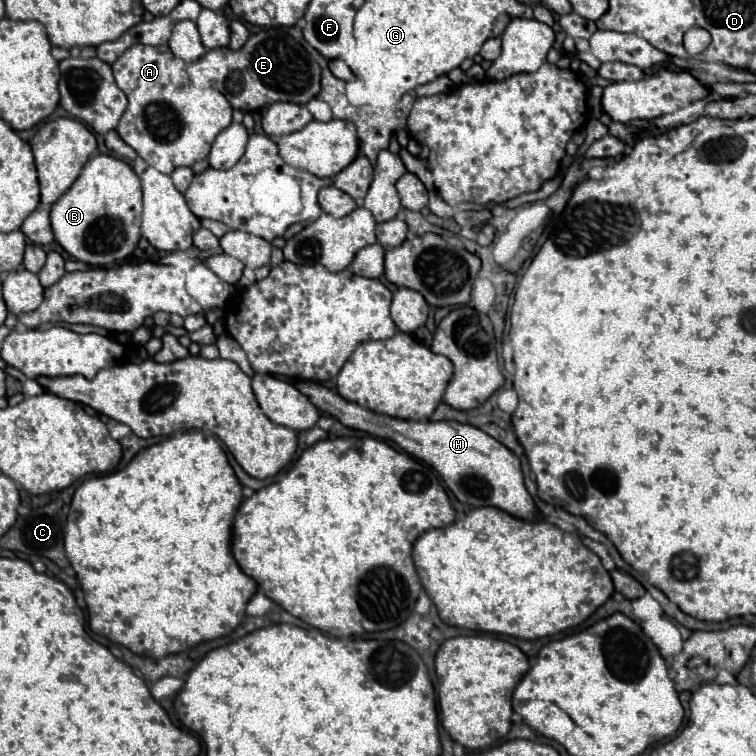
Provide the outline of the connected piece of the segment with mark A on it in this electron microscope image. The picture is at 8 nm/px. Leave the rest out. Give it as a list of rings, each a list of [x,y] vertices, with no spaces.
[[[134,44],[112,64],[112,72],[118,88],[128,98],[118,134],[162,174],[172,174],[178,166],[192,166],[204,160],[216,134],[232,122],[228,100],[214,88],[196,88],[188,78],[186,62],[174,56],[168,46]]]

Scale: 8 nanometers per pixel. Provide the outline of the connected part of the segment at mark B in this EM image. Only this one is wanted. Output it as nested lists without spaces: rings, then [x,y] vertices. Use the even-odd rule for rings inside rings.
[[[110,154],[92,156],[70,190],[50,208],[50,222],[56,242],[70,256],[90,266],[112,266],[128,258],[140,240],[140,216],[140,178],[132,166]]]

